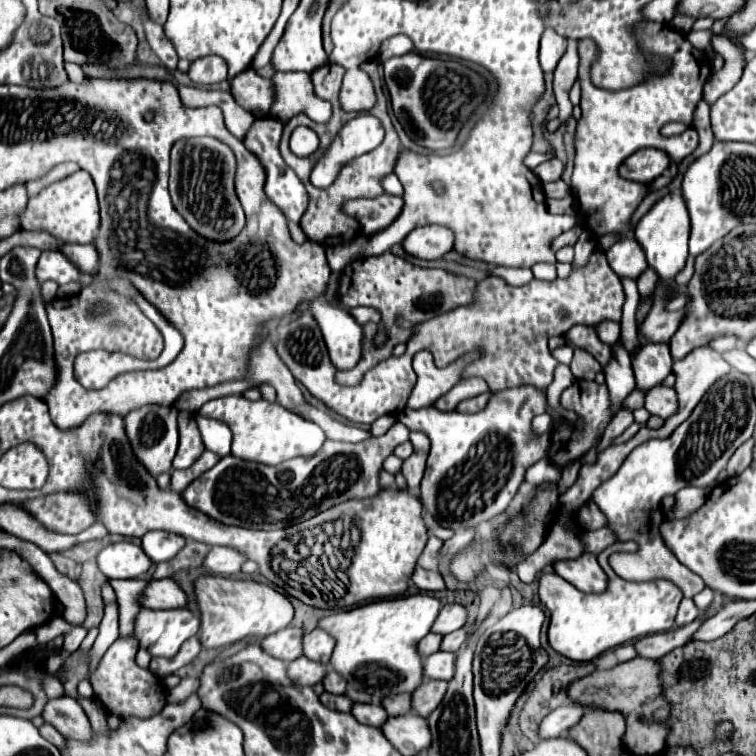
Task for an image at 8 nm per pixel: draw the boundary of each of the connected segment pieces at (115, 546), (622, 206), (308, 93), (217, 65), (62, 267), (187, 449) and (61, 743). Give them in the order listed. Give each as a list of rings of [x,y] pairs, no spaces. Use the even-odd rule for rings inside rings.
[[[128,541],[112,543],[98,555],[98,567],[108,579],[140,577],[150,569],[150,565],[152,561],[142,547]]]
[[[654,21],[638,23],[634,27],[638,49],[646,51],[646,55],[658,57],[660,53],[664,57],[670,57],[670,69],[666,71],[666,75],[650,75],[646,81],[622,91],[608,91],[592,85],[590,67],[597,59],[597,46],[591,39],[582,39],[578,45],[578,75],[582,79],[582,117],[578,119],[574,135],[576,165],[572,173],[572,191],[578,197],[582,211],[588,215],[586,225],[596,237],[614,231],[628,235],[628,221],[648,189],[642,183],[624,181],[618,175],[618,165],[634,151],[644,147],[666,151],[664,145],[666,141],[670,141],[670,137],[664,137],[660,133],[662,125],[666,125],[668,121],[682,121],[690,125],[694,107],[702,99],[702,87],[710,77],[708,57],[702,51],[696,51],[684,37],[684,33],[678,33],[680,37],[668,37],[668,27],[670,25]],[[658,107],[666,107],[668,113],[660,111]]]
[[[276,72],[272,79],[272,107],[270,115],[284,123],[292,117],[304,113],[316,123],[326,123],[330,119],[330,103],[317,97],[312,79],[306,72]]]
[[[210,55],[210,57],[202,57],[198,61],[194,61],[190,65],[188,75],[198,85],[220,83],[220,81],[224,81],[228,77],[228,65],[226,65],[226,61],[222,57]]]
[[[42,251],[38,267],[36,267],[38,279],[44,283],[48,279],[54,279],[62,285],[62,281],[94,281],[94,275],[80,273],[74,263],[70,263],[60,251]]]
[[[188,411],[180,413],[178,429],[180,429],[180,445],[174,457],[174,469],[188,469],[204,453],[206,447],[202,443],[200,429],[192,413]]]
[[[44,723],[42,727],[40,727],[40,735],[42,737],[46,737],[52,745],[56,745],[58,749],[66,749],[66,739],[50,725],[50,723]]]

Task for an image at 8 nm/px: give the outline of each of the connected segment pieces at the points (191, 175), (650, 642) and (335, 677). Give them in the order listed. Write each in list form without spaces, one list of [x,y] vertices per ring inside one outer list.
[[[210,137],[178,139],[170,153],[170,197],[186,223],[210,241],[230,241],[244,229],[244,211],[234,193],[236,159],[228,145]]]
[[[692,621],[690,625],[684,625],[684,627],[678,627],[678,629],[672,629],[672,631],[666,631],[666,633],[656,633],[656,635],[646,635],[642,639],[638,639],[634,643],[636,647],[636,653],[638,657],[644,657],[644,659],[660,659],[664,657],[666,653],[670,653],[672,649],[676,647],[682,647],[690,641],[692,633],[700,627],[700,621]]]
[[[328,669],[326,677],[322,679],[322,685],[324,685],[324,691],[328,693],[334,693],[334,695],[342,695],[344,689],[346,689],[346,681],[332,669]]]

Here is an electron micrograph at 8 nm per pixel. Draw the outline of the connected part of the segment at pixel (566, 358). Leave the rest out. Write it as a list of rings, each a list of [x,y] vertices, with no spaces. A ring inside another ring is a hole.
[[[562,345],[562,347],[552,349],[552,357],[558,363],[566,363],[566,365],[572,361],[572,353],[574,353],[574,349],[570,349],[570,345]]]

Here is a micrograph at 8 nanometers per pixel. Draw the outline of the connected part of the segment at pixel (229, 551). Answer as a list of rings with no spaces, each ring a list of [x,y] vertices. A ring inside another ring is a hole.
[[[216,545],[204,559],[204,567],[218,575],[234,575],[242,569],[244,561],[246,561],[246,555],[242,555],[240,551],[236,551],[232,547]]]

